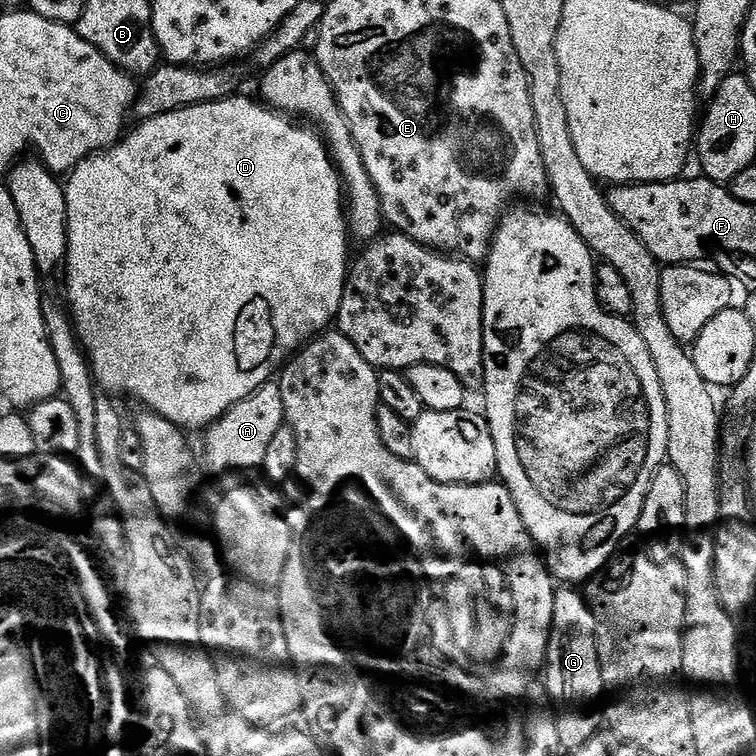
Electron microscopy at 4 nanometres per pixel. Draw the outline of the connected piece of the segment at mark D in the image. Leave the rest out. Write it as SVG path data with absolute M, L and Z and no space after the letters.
M233 94L139 121L132 133L129 131L111 148L81 160L67 177L64 190L68 215L67 307L97 385L105 393L121 392L124 396L141 400L147 409L186 430L207 429L235 404L242 402L242 398L269 383L277 369L297 349L335 321L342 306L344 284L348 281L350 233L346 192L323 135L312 126L299 128L295 119L273 110L259 99L251 100L244 95Z

